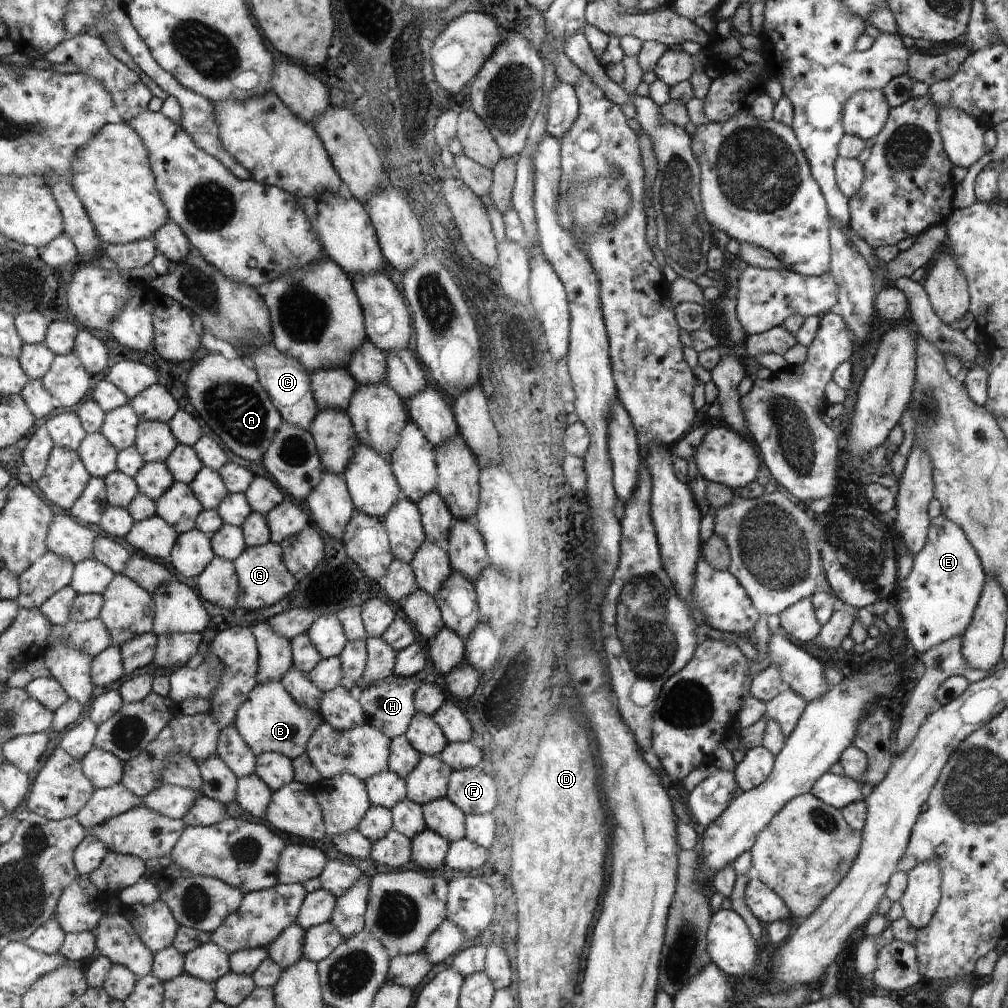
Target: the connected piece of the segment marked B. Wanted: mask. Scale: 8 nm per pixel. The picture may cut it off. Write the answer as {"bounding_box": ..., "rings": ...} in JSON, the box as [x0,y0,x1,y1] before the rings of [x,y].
{"bounding_box":[235,681,323,760],"rings":[[[280,681],[259,683],[239,707],[235,726],[258,757],[264,752],[276,752],[292,760],[307,753],[307,743],[323,722],[319,712],[298,703]]]}

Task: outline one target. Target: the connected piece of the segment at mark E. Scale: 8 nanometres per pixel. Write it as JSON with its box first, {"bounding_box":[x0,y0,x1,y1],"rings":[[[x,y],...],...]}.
{"bounding_box":[894,514,986,652],"rings":[[[940,514],[931,519],[927,542],[914,557],[911,572],[897,582],[894,600],[900,613],[907,643],[918,652],[926,652],[961,636],[968,628],[986,582],[978,551],[968,542],[964,529]]]}

